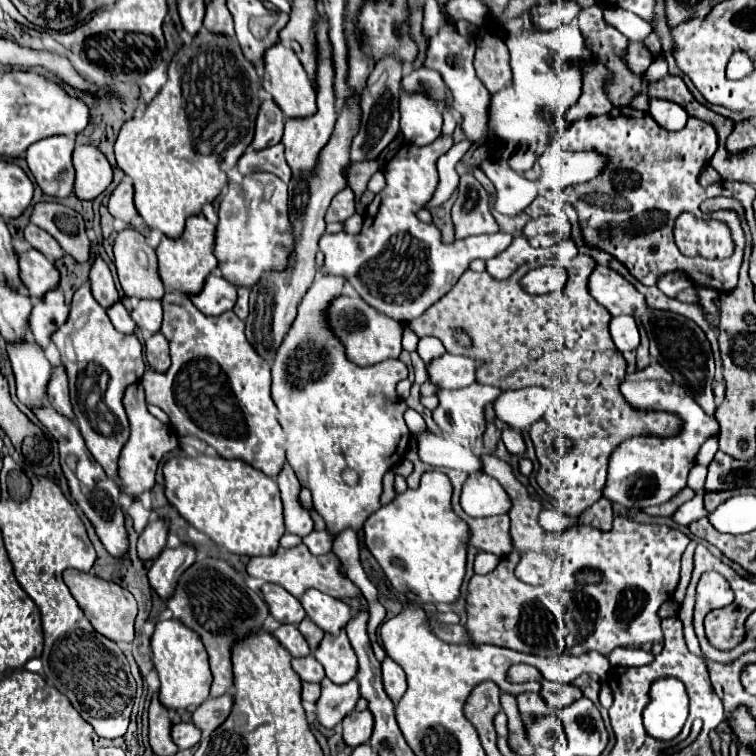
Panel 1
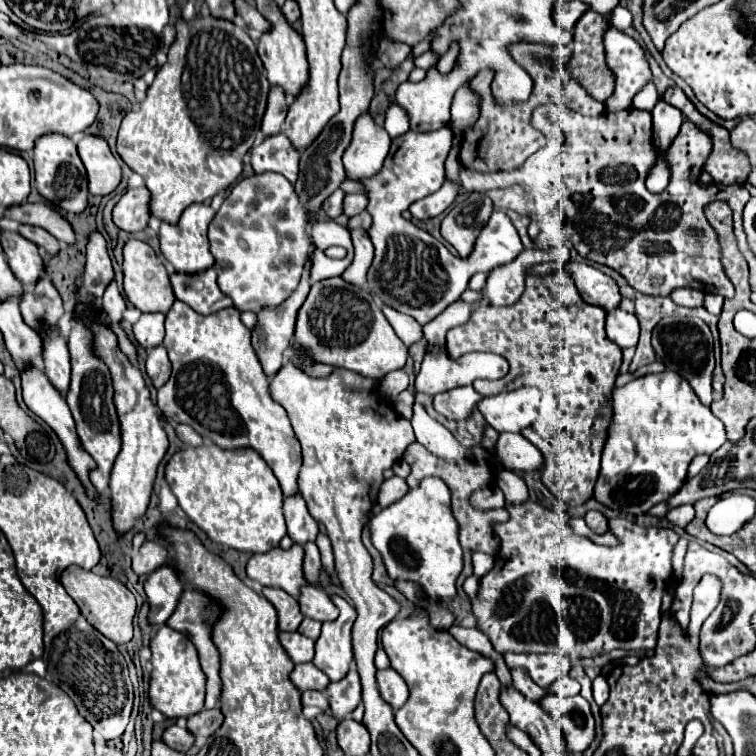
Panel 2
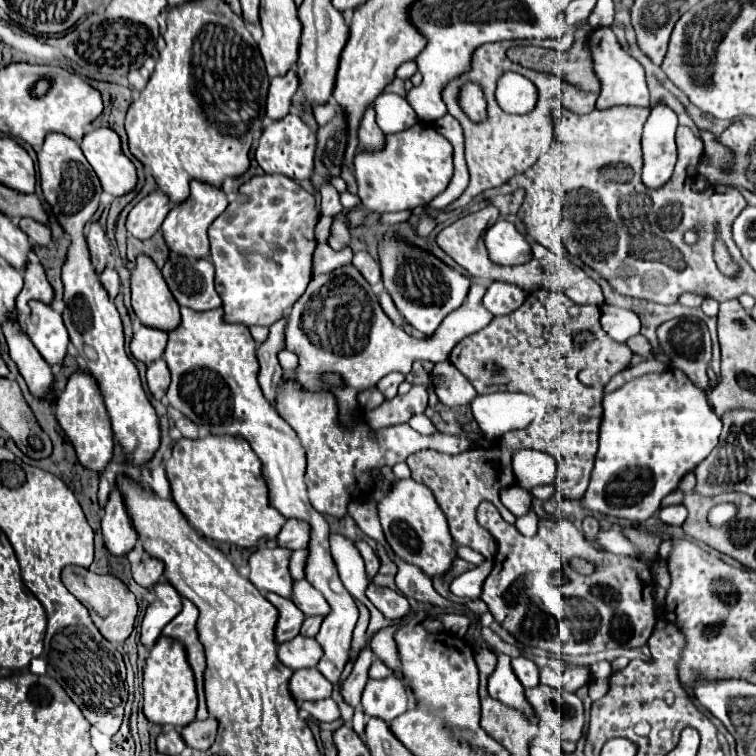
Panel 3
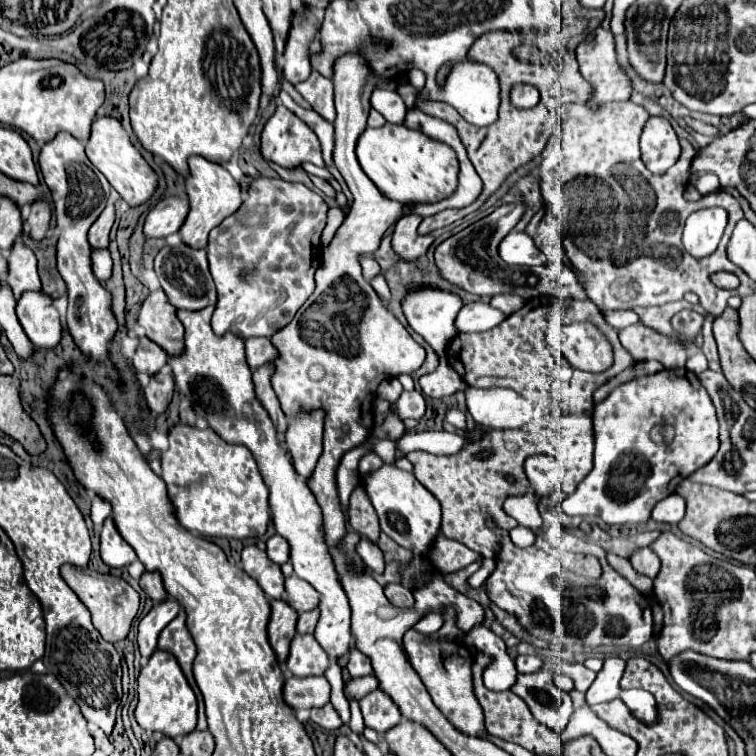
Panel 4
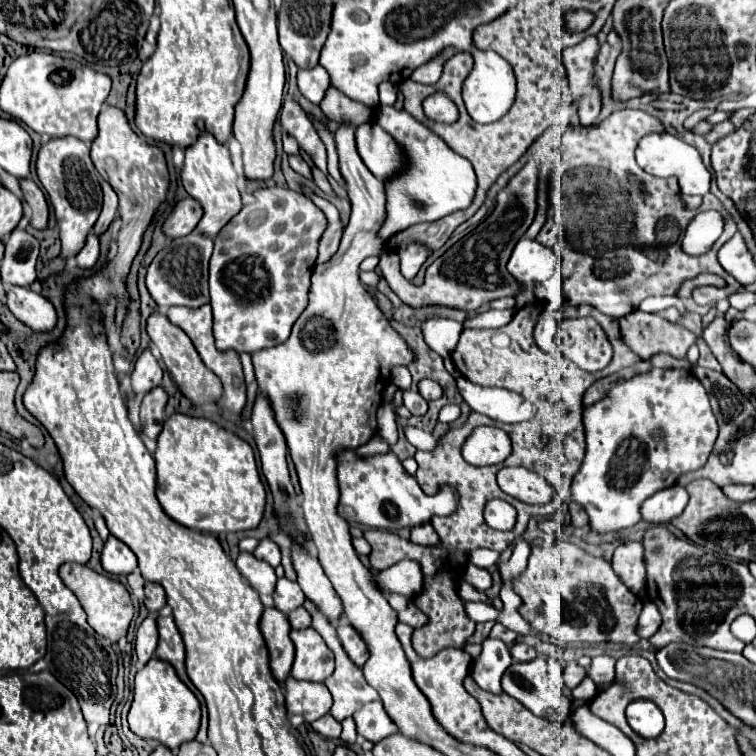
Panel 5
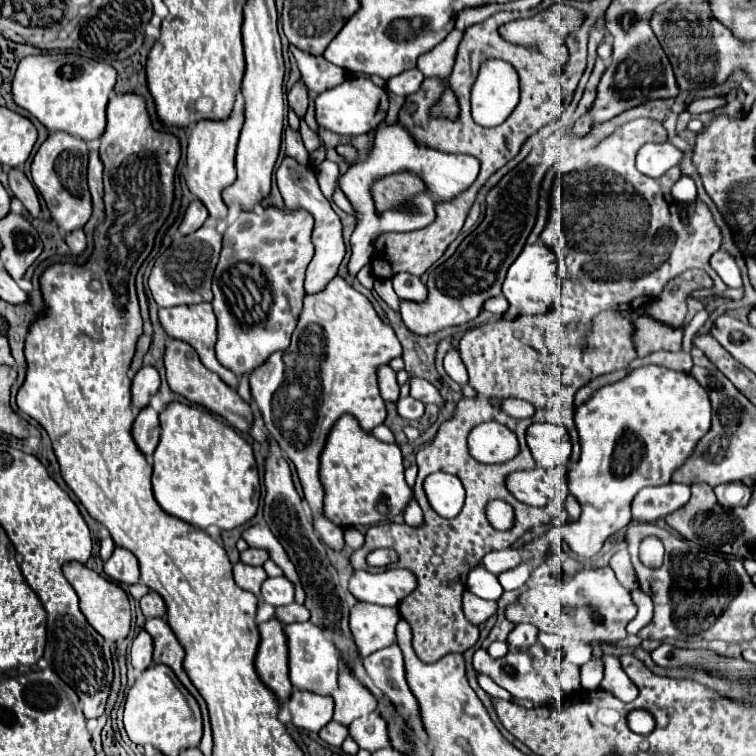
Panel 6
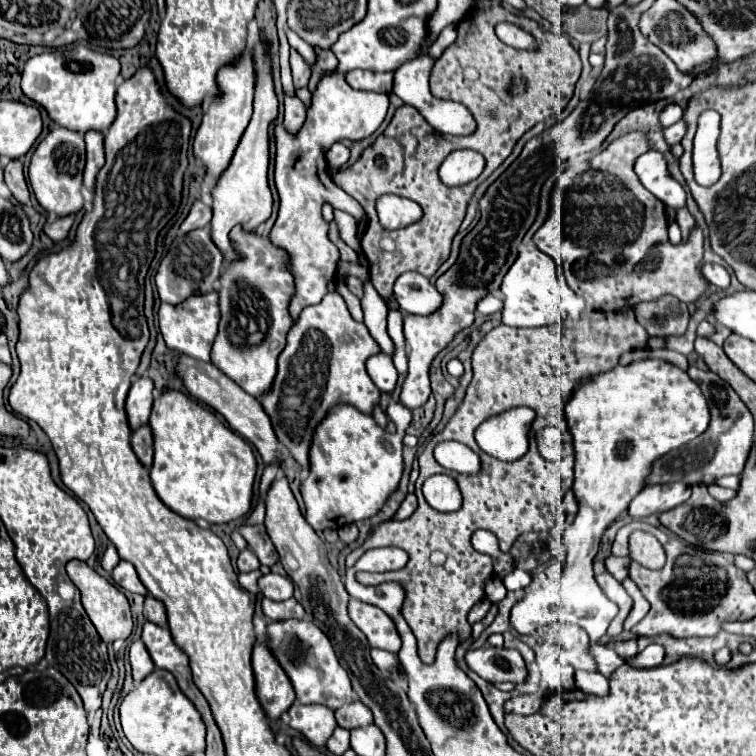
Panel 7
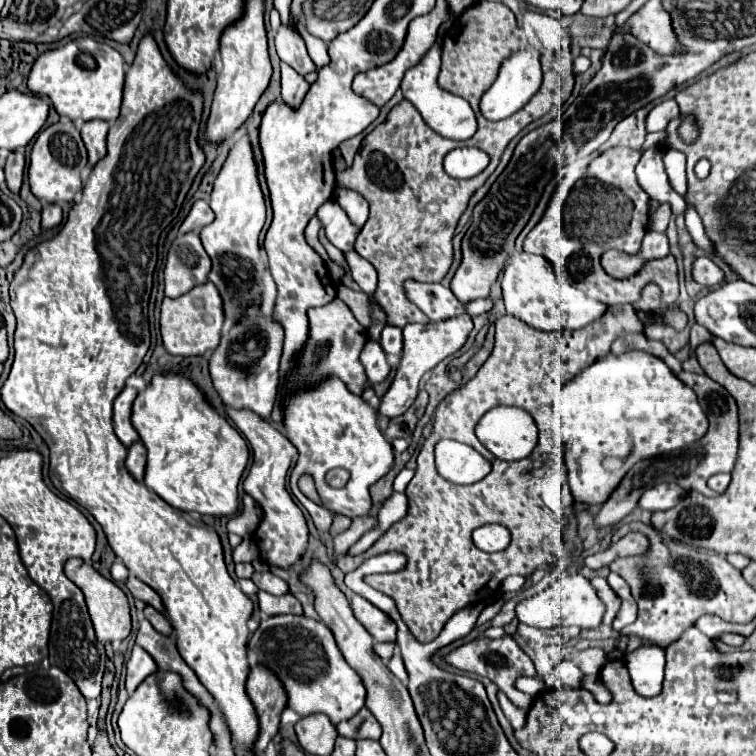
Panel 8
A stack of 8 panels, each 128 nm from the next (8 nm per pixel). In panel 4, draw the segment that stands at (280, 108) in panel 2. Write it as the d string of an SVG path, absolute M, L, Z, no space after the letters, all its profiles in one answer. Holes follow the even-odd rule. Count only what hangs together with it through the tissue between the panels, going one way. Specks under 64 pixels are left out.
M300 10L292 18L292 28L284 52L284 78L294 86L310 76L310 46L320 30L318 18L312 10Z

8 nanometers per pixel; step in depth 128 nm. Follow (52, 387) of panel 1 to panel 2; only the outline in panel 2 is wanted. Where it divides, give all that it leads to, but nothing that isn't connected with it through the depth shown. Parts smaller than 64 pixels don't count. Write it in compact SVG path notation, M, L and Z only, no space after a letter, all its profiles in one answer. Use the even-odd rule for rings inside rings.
M50 330L46 334L48 340L44 340L44 374L52 382L52 386L60 392L66 394L70 386L70 354L66 348L66 338Z

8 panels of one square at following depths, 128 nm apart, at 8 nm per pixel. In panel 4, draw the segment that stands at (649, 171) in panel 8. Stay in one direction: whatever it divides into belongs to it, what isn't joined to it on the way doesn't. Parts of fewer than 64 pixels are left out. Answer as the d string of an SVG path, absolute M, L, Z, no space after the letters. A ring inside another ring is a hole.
M650 116L640 138L642 162L652 174L664 174L680 156L680 142L672 124L662 116ZM692 172L690 182L700 190L700 194L710 194L710 192L716 192L720 188L720 182L718 182L718 178L714 174L696 176L696 172Z

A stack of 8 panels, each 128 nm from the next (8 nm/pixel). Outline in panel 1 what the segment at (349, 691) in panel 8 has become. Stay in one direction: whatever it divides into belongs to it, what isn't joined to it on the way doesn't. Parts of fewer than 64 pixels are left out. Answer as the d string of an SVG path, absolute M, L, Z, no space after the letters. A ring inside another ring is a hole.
M282 624L274 636L292 656L308 656L310 654L310 648L308 648L304 636L300 634L300 630L294 624Z

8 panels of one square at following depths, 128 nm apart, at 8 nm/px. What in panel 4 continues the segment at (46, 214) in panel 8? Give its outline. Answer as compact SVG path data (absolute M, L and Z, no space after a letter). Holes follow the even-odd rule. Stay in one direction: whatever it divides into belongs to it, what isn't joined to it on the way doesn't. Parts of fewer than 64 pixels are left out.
M92 250L92 270L100 282L110 280L112 276L112 258L108 250Z

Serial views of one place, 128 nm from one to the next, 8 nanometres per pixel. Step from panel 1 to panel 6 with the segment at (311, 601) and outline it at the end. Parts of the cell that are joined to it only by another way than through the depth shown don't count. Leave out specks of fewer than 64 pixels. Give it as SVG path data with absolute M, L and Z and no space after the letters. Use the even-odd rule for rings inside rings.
M284 576L268 578L262 584L262 598L266 604L286 606L286 604L294 602L294 584Z

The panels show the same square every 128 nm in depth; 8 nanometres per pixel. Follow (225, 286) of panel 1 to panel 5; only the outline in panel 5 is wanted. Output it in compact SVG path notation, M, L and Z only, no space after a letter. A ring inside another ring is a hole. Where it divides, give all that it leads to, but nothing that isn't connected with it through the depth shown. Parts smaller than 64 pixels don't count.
M190 232L188 236L170 240L168 246L164 246L156 258L152 260L148 274L146 274L146 286L156 300L160 308L170 306L188 306L188 308L200 308L202 304L210 302L208 294L208 260L212 256L214 242L200 232Z

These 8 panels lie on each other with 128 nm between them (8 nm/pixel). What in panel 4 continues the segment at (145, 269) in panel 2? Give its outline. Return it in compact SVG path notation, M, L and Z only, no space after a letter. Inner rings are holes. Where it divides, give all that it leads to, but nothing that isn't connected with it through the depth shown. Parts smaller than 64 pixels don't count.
M162 288L148 292L142 302L138 324L146 330L146 336L168 354L180 354L184 350L184 326L176 316L176 308L168 304Z

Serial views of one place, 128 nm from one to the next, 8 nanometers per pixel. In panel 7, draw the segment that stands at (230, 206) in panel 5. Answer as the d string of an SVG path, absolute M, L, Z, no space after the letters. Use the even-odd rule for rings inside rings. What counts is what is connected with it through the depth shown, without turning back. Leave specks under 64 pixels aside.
M246 50L234 64L220 70L218 84L222 88L222 96L212 100L208 110L202 116L200 128L194 136L194 158L200 160L206 168L206 174L218 180L218 176L224 174L228 168L232 154L240 142L240 136L244 134L250 116L252 116L252 100L254 100L254 64L252 64L252 52Z

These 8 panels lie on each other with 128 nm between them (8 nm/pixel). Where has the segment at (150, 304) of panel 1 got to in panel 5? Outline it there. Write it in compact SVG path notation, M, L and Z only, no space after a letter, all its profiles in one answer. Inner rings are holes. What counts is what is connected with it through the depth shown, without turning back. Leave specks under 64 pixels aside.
M146 348L136 360L136 368L132 372L132 390L136 394L146 394L152 388L156 388L160 382L162 382L160 362L154 356L154 352Z

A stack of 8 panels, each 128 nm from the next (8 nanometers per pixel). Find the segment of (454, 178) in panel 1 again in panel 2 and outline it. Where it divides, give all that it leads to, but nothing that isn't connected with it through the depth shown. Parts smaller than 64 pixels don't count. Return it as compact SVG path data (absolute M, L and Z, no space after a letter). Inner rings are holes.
M446 178L440 190L436 190L434 194L430 194L430 196L426 196L426 198L422 198L410 206L412 216L420 218L420 220L438 216L440 212L444 212L454 202L454 198L458 196L458 190L460 190L460 186Z

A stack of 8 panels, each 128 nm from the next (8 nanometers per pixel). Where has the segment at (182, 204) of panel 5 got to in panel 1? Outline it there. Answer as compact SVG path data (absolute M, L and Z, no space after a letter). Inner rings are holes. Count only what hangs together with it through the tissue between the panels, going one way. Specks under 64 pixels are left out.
M122 180L114 188L108 208L110 208L110 214L114 218L120 218L126 224L130 224L130 220L138 214L136 208L134 208L134 186L132 186L130 180Z

